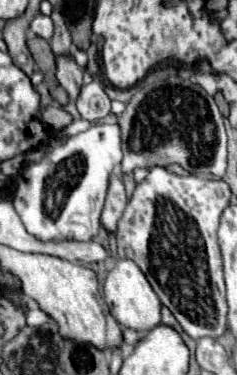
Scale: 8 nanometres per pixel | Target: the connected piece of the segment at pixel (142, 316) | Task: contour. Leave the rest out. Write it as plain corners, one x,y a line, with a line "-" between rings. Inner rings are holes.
119,259
113,269
107,273
105,279
105,303
109,305
111,315
129,329
135,331
149,331
153,329
153,325
161,323
161,303
159,297
155,295
153,287
149,285
147,277
143,275
143,271
137,267
135,261
131,259

